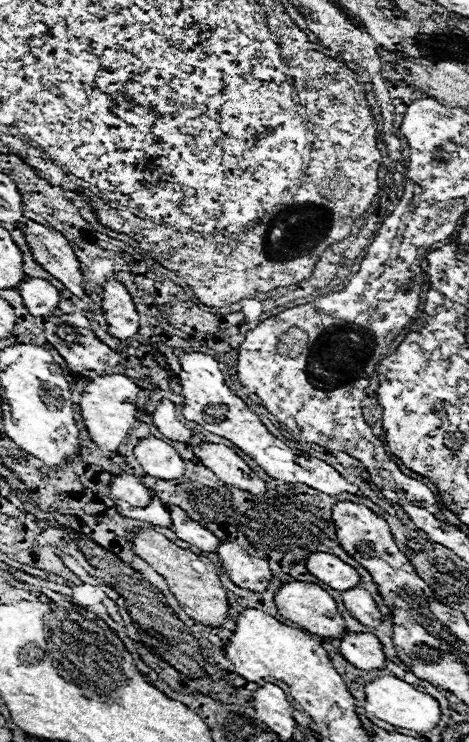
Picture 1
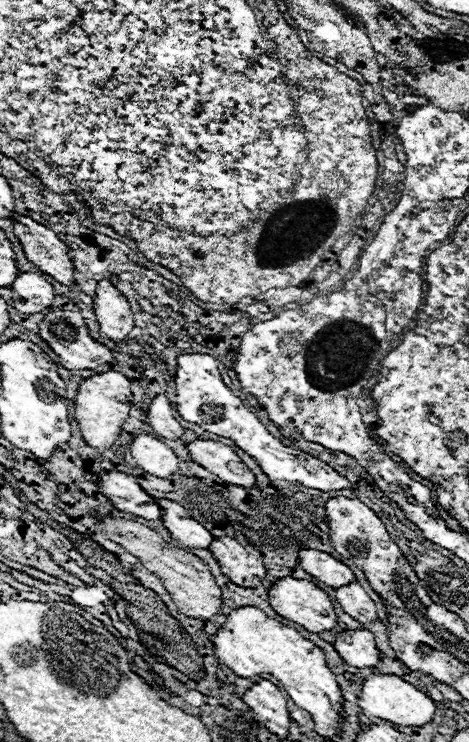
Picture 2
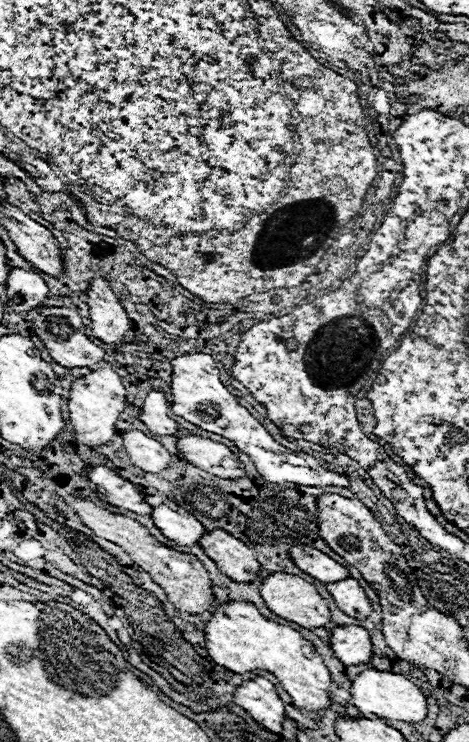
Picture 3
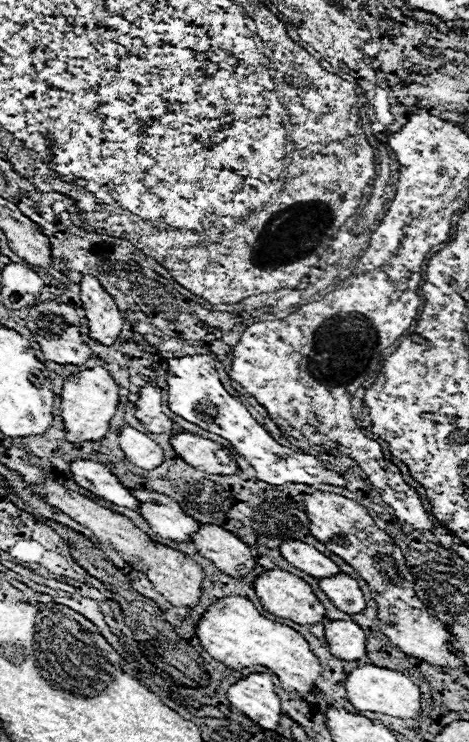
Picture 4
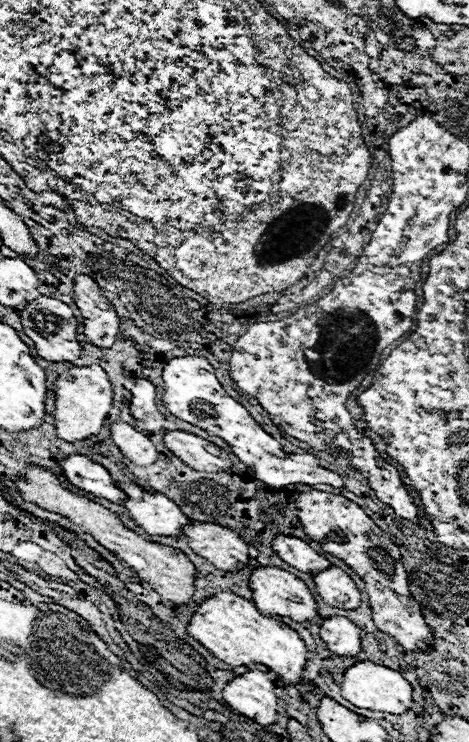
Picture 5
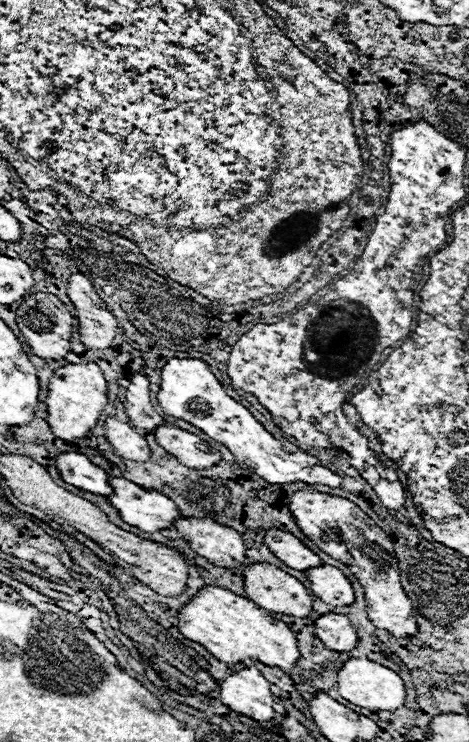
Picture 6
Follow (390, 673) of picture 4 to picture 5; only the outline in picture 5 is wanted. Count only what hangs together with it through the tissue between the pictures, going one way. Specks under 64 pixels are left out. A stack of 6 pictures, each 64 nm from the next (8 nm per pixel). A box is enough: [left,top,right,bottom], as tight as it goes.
[340,660,414,714]

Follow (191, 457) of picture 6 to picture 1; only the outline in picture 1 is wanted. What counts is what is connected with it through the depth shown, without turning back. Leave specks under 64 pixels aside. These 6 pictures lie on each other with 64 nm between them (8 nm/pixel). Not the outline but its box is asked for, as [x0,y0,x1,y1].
[196,444,266,494]

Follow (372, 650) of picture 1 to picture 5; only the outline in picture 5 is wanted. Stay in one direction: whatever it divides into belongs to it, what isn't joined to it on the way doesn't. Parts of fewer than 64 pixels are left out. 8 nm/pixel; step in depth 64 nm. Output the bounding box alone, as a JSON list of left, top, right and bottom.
[320,616,362,656]

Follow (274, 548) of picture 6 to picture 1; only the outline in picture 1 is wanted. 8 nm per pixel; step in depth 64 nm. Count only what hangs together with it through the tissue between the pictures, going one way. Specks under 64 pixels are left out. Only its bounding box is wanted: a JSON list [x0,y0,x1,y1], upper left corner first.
[308,552,360,590]

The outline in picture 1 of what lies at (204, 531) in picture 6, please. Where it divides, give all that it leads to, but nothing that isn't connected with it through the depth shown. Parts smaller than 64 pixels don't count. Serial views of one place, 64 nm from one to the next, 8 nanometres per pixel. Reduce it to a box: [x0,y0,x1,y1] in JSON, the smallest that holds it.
[218,542,272,592]

